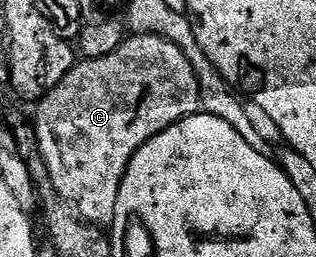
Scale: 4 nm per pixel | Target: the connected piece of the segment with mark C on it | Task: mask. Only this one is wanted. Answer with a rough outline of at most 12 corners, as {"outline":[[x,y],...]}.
{"outline":[[132,34],[39,101],[54,190],[116,219],[150,138],[201,111],[177,44]]}

